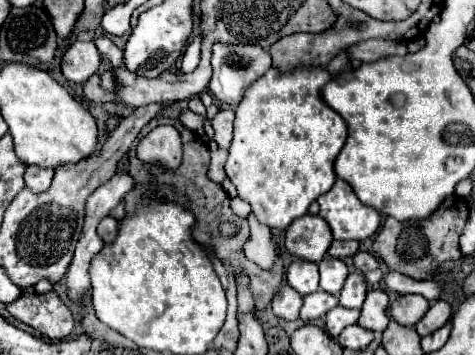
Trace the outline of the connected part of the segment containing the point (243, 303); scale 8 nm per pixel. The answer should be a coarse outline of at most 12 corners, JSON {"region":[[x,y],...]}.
{"region":[[246,273],[238,279],[238,309],[254,311]]}

